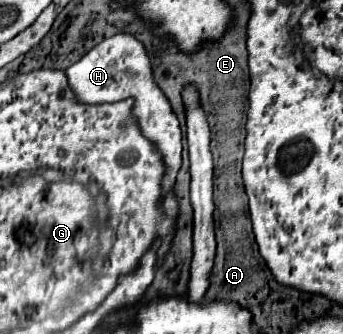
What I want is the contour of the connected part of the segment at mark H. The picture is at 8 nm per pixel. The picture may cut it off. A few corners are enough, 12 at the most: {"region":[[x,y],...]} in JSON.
{"region":[[131,34],[105,38],[65,70],[81,104],[133,98],[161,154],[163,196],[181,168],[181,128]]}

